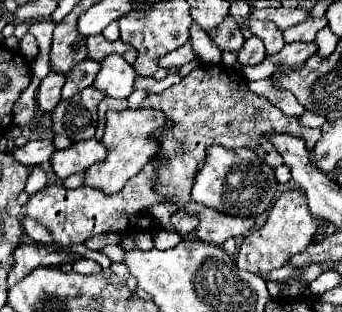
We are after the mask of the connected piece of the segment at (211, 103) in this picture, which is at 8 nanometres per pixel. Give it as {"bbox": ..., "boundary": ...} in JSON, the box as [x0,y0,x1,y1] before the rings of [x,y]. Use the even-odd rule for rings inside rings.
{"bbox":[140,65,322,245],"boundary":[[[200,65],[190,71],[178,85],[172,85],[168,91],[158,95],[148,95],[140,109],[158,109],[172,121],[172,127],[164,127],[156,131],[158,141],[158,159],[164,161],[160,171],[156,173],[156,191],[166,197],[166,201],[174,203],[178,211],[188,213],[198,219],[192,235],[198,241],[222,245],[228,237],[246,235],[254,223],[254,219],[246,217],[230,217],[222,215],[206,205],[196,205],[190,201],[190,187],[206,161],[206,151],[210,145],[224,147],[248,147],[270,167],[282,165],[282,155],[272,145],[268,133],[288,133],[306,141],[306,149],[312,153],[314,145],[322,137],[322,129],[302,127],[300,117],[286,117],[278,107],[274,107],[266,97],[256,95],[248,89],[248,81],[240,69],[224,67],[224,65]]]}

